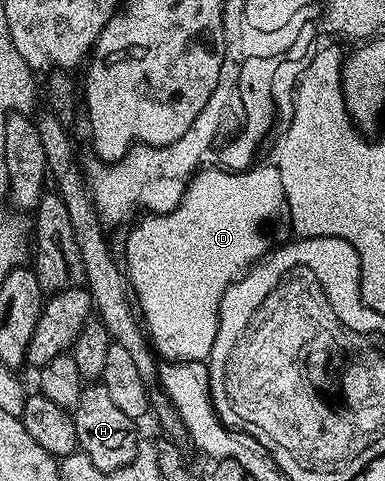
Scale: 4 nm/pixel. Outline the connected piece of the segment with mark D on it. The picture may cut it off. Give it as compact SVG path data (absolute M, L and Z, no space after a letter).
M256 171L250 175L199 175L195 187L191 187L187 199L183 199L183 207L179 207L175 215L167 215L167 219L147 219L139 231L126 232L125 271L129 276L129 287L137 300L150 342L160 356L163 354L164 360L176 363L206 360L217 337L221 297L245 268L267 254L269 235L265 221L273 217L279 199L279 175L275 171Z

